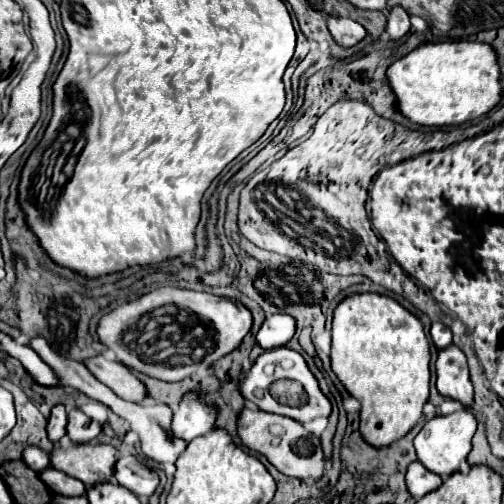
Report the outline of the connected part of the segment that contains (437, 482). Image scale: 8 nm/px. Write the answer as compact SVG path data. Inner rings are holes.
M414 461L408 467L406 487L414 499L422 499L424 495L436 491L440 485L442 485L442 479L438 475L430 473L424 465L420 465L420 461Z

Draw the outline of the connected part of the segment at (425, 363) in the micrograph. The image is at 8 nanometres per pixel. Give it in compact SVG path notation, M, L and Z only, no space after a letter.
M362 293L336 307L332 335L332 371L346 391L360 401L362 439L374 449L390 447L414 427L428 401L430 351L422 323L394 299Z

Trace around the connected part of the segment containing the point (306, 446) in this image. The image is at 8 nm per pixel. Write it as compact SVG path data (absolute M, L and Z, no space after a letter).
M248 405L238 415L238 437L242 445L264 455L280 473L296 479L320 479L324 473L324 455L320 439L308 433L298 421L274 413L266 413Z

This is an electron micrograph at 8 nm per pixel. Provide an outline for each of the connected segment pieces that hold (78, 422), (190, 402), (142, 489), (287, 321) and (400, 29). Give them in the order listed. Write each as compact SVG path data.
M72 409L68 413L68 437L72 443L88 443L102 433L102 425L90 417L86 417L80 409Z
M188 393L182 399L178 411L174 411L170 435L190 443L192 439L210 431L214 419L216 419L216 409L212 405L206 405L206 401L198 399L194 393Z
M122 455L114 467L114 479L140 499L148 499L158 487L158 475L142 465L134 455Z
M268 315L262 323L256 341L262 349L276 349L286 345L296 331L296 323L290 315Z
M392 7L388 11L388 27L390 39L400 39L410 31L410 15L404 11L404 7Z

